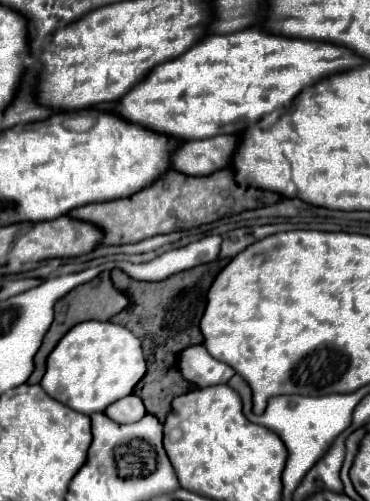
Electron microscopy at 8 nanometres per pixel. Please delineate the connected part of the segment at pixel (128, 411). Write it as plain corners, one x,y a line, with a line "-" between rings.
130,394
114,402
112,406
108,406
104,414
108,414
108,418
112,418
114,422
124,424
124,422
138,422
140,418
144,418
146,408
144,408
144,402
136,394

